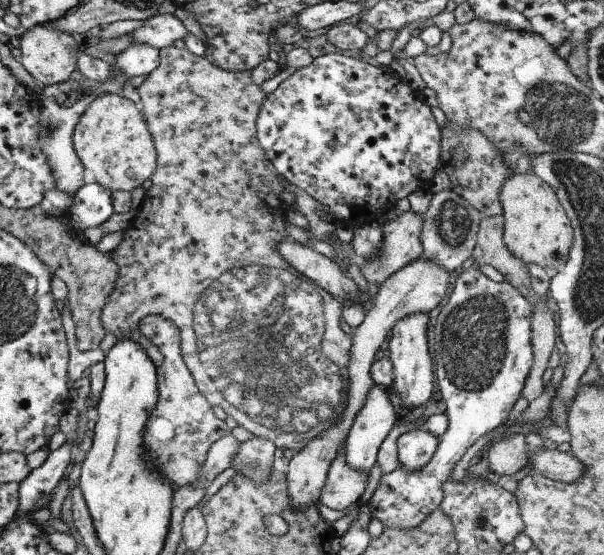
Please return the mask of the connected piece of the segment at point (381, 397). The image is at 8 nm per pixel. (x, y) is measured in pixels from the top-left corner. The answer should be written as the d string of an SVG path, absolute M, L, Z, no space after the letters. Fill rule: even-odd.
M374 384L369 389L367 397L365 397L363 407L357 411L353 425L351 425L346 437L345 459L347 459L347 465L357 469L357 471L369 473L369 470L377 461L377 451L379 451L381 443L383 443L385 437L389 435L389 431L395 426L399 415L400 412L391 403L388 390L381 385Z

